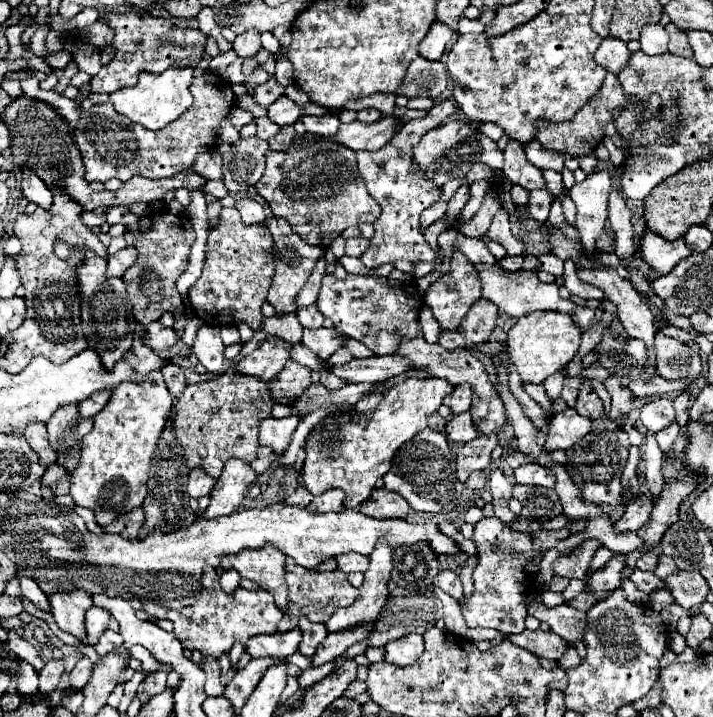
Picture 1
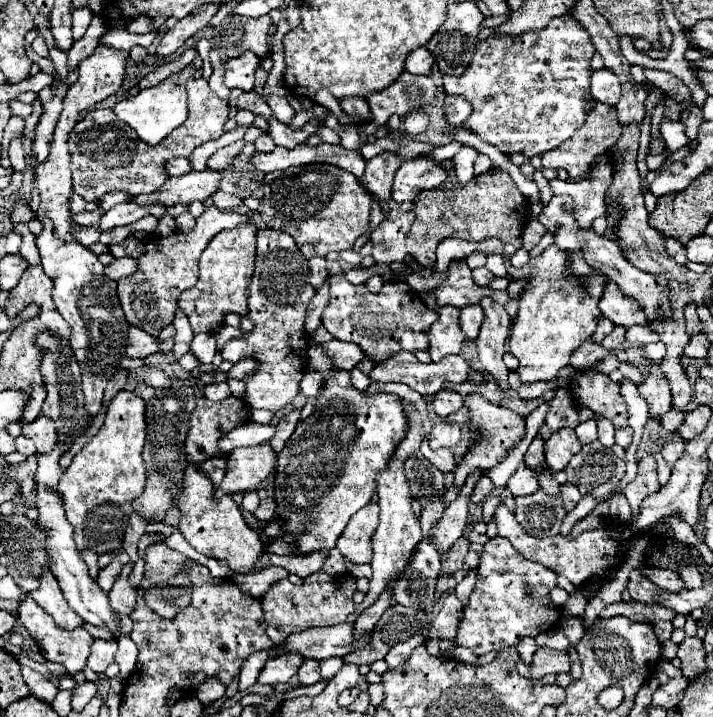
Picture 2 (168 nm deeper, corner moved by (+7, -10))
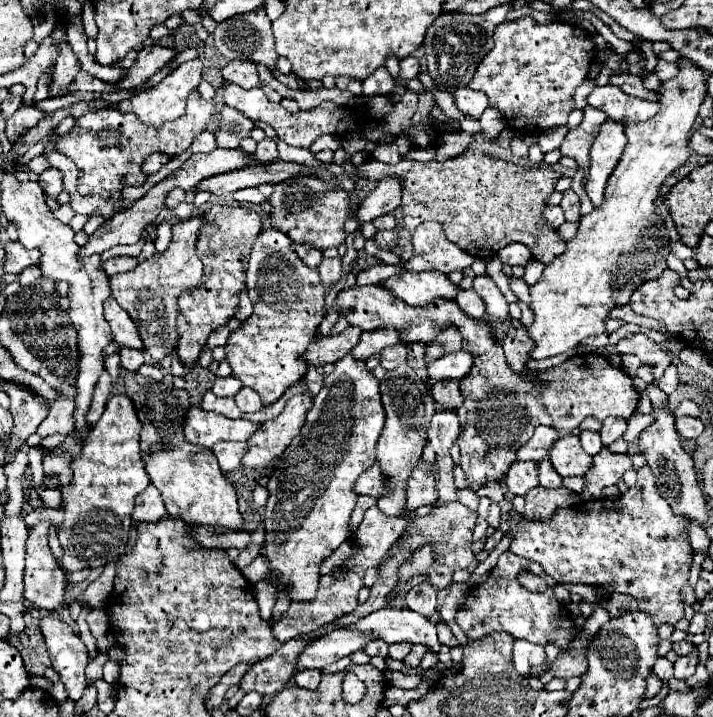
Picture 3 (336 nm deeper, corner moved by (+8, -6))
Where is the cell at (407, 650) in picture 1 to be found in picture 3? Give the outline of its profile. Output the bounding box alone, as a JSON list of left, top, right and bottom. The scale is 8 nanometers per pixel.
[390,643,412,661]

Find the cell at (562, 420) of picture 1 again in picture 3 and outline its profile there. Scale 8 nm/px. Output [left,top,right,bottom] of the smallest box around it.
[550,433,592,477]

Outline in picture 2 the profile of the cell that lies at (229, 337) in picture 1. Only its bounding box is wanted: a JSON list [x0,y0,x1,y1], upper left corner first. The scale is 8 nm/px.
[221,229,315,413]

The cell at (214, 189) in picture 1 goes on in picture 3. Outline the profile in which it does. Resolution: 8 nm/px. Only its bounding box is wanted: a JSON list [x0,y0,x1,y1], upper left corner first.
[232,187,266,203]

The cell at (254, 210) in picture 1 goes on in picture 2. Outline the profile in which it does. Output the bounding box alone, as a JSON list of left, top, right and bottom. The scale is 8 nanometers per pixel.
[117,207,249,337]

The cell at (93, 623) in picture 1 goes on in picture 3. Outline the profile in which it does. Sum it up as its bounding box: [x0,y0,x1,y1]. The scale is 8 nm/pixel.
[40,615,88,701]

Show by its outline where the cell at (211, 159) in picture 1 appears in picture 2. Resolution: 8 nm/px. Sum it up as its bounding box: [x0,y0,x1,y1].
[165,157,191,177]

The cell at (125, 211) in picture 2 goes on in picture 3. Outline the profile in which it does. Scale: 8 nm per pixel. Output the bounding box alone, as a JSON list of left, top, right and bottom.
[164,189,186,209]

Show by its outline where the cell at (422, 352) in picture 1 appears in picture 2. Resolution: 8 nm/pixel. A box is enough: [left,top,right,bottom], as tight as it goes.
[455,393,525,487]

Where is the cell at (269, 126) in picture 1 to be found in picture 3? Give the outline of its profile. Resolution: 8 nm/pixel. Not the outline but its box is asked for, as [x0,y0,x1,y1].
[254,139,278,163]

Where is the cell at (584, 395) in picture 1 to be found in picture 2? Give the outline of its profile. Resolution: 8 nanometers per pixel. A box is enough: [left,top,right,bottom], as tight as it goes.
[575,419,597,445]

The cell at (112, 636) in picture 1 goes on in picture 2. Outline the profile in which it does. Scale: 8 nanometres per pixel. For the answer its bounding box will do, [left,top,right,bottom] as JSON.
[87,639,117,675]

